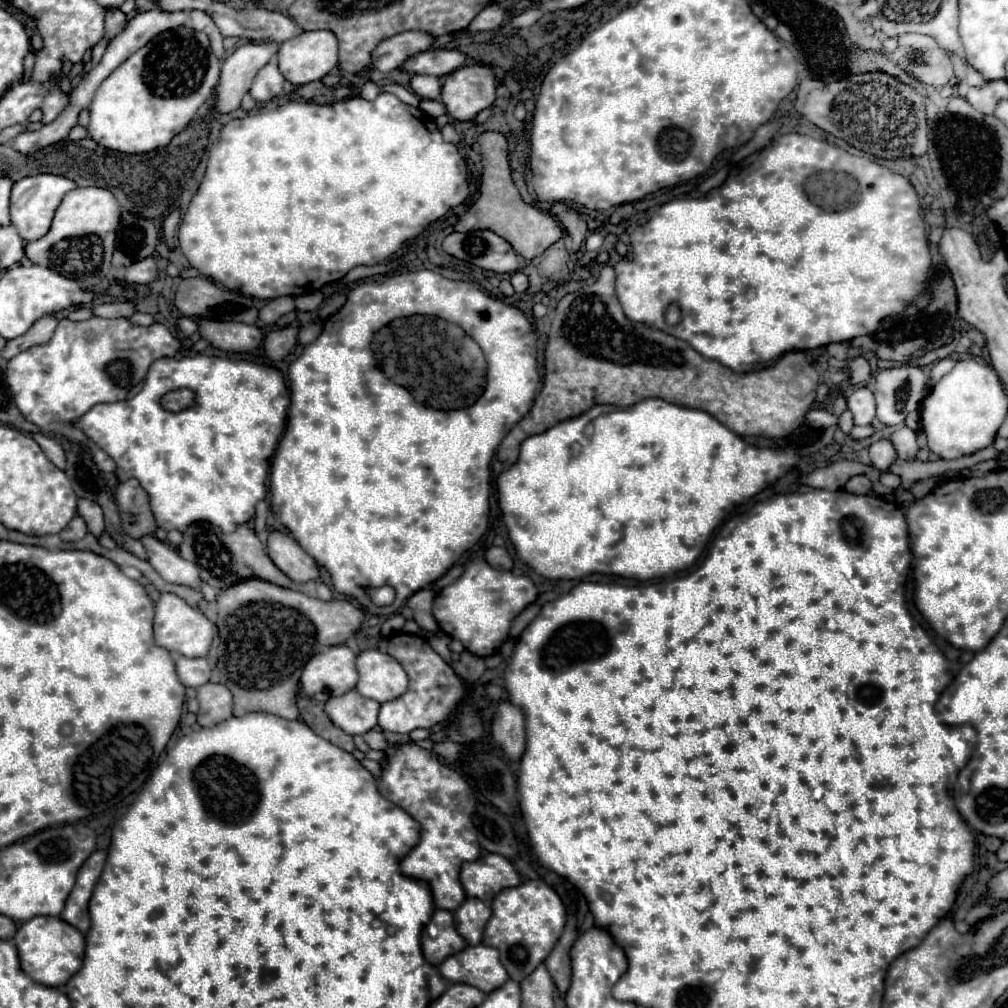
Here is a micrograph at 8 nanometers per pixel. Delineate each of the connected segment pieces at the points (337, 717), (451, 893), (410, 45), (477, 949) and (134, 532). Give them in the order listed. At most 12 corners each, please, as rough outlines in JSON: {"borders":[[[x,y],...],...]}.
{"borders":[[[355,689],[329,699],[335,727],[363,735],[377,727],[381,703]],[[413,741],[385,755],[379,793],[421,823],[401,873],[437,909],[465,901],[481,855],[461,773]],[[405,31],[379,43],[373,67],[397,71],[431,49],[427,31]],[[467,945],[439,973],[491,993],[507,981],[499,951]],[[137,479],[117,487],[123,529],[153,535],[155,519]]]}

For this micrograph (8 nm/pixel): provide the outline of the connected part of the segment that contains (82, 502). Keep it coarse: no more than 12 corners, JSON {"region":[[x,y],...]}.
{"region":[[79,499],[79,515],[99,537],[105,529],[99,503]]}

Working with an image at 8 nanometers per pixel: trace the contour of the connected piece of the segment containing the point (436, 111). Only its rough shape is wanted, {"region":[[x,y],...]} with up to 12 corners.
{"region":[[423,99],[419,109],[431,117],[445,113],[441,101]]}

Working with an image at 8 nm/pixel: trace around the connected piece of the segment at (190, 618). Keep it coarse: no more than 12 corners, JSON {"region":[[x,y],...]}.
{"region":[[173,593],[155,605],[155,643],[205,657],[213,623]]}

